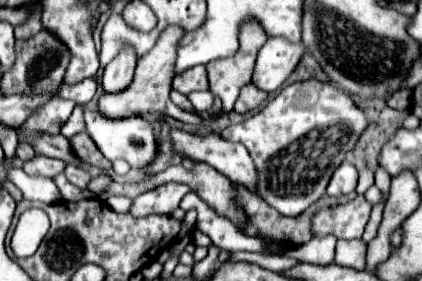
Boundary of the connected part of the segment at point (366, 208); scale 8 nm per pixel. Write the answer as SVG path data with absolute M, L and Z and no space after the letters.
M355 197L353 201L339 205L335 209L321 209L313 217L313 233L315 237L323 237L333 233L337 239L355 239L363 235L363 229L369 221L371 203L365 197Z

